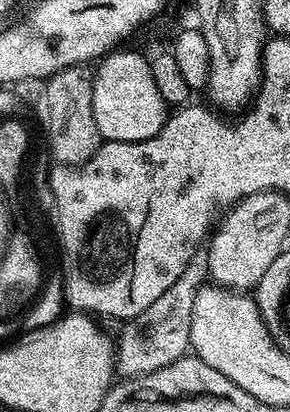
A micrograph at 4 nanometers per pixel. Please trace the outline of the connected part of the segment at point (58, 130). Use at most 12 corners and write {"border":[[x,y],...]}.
{"border":[[80,69],[50,76],[34,106],[49,153],[76,167],[102,142],[92,80]]}

